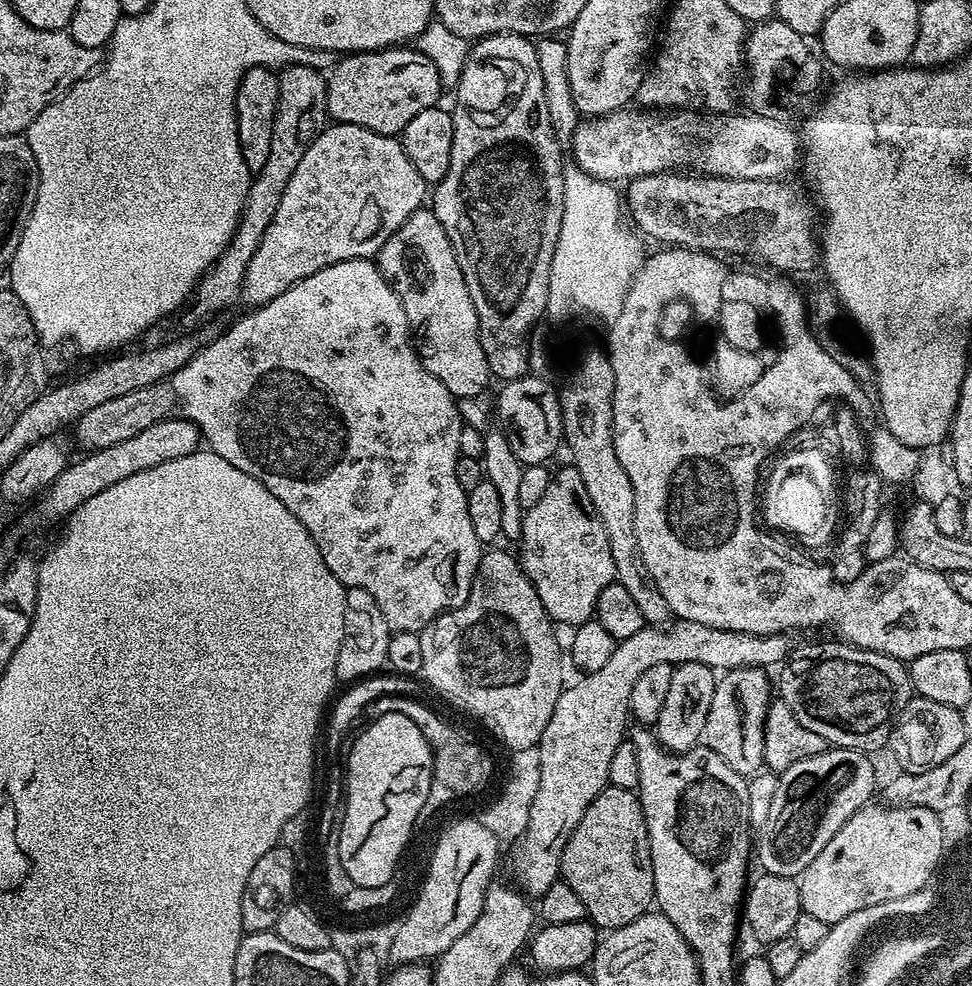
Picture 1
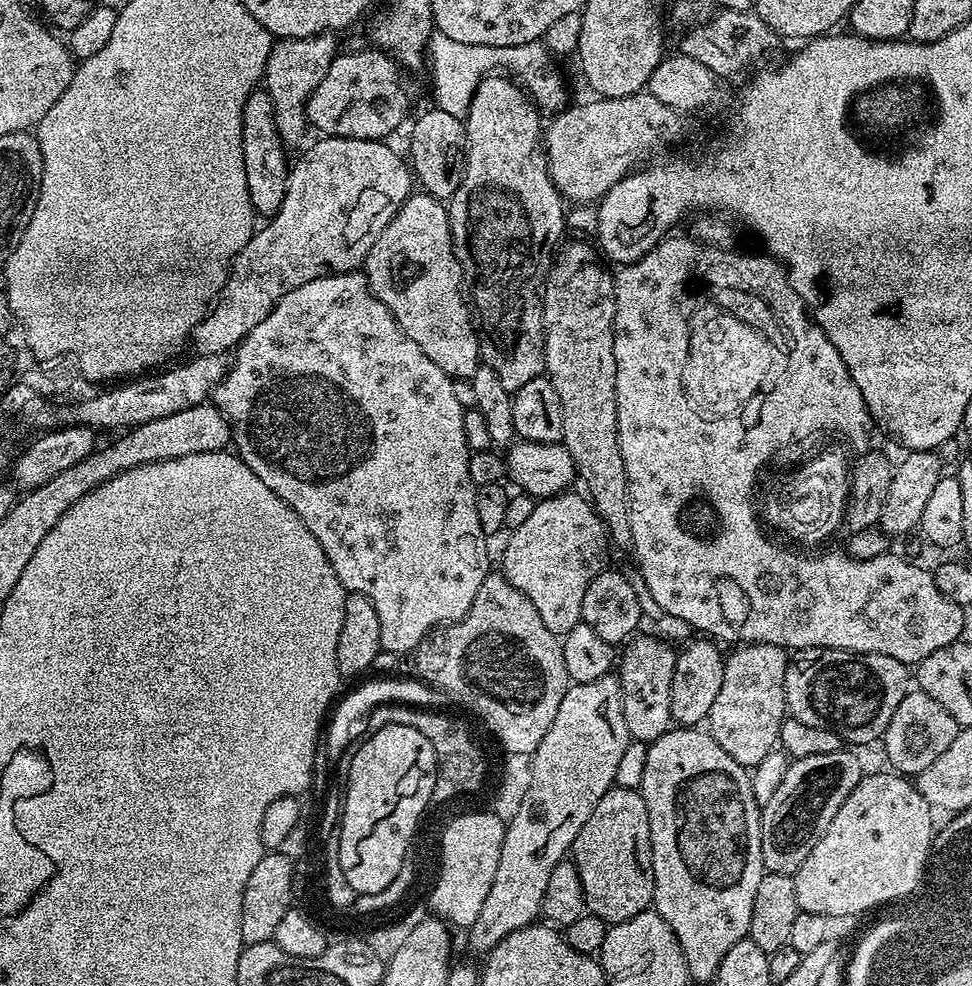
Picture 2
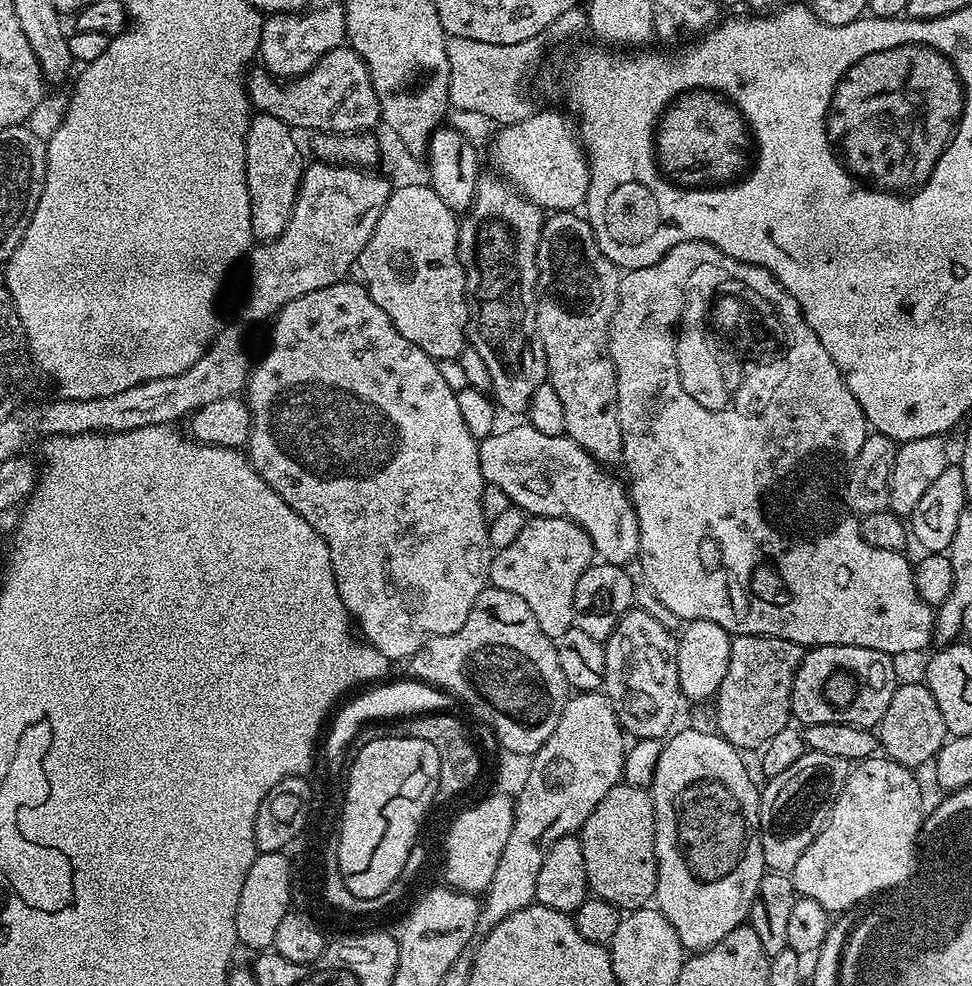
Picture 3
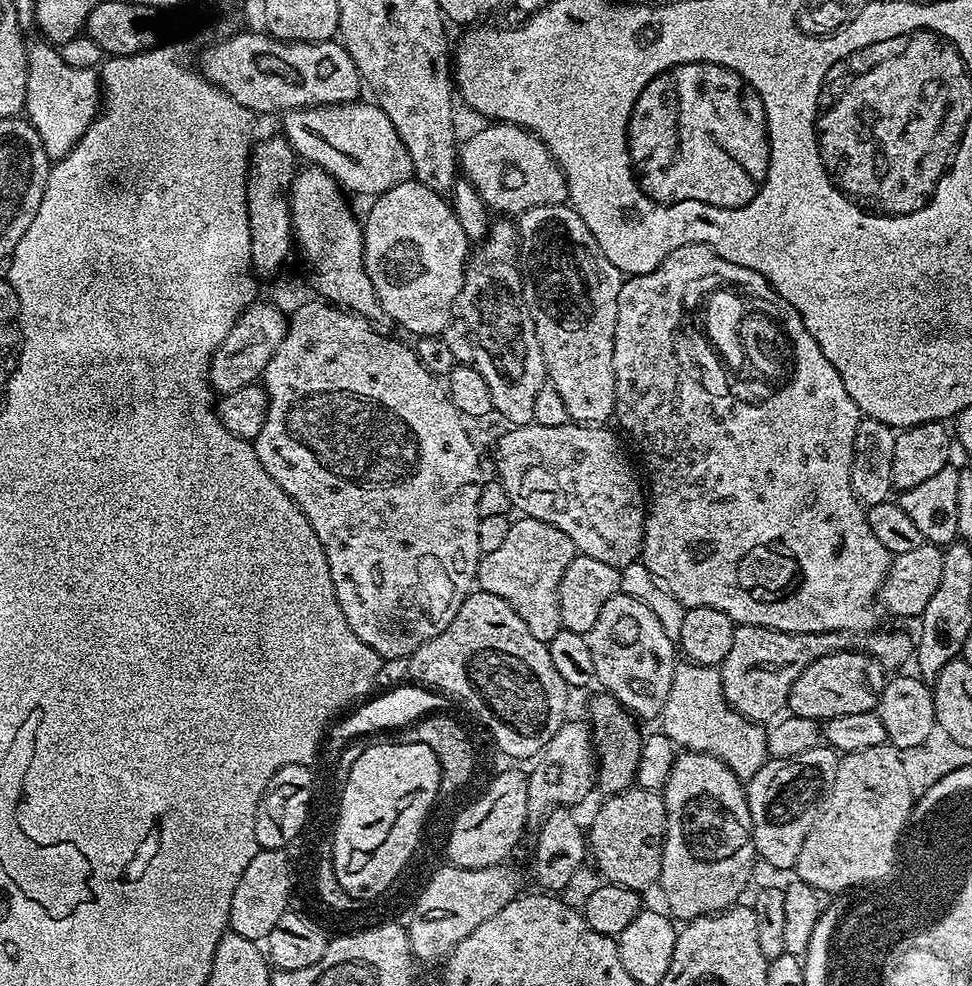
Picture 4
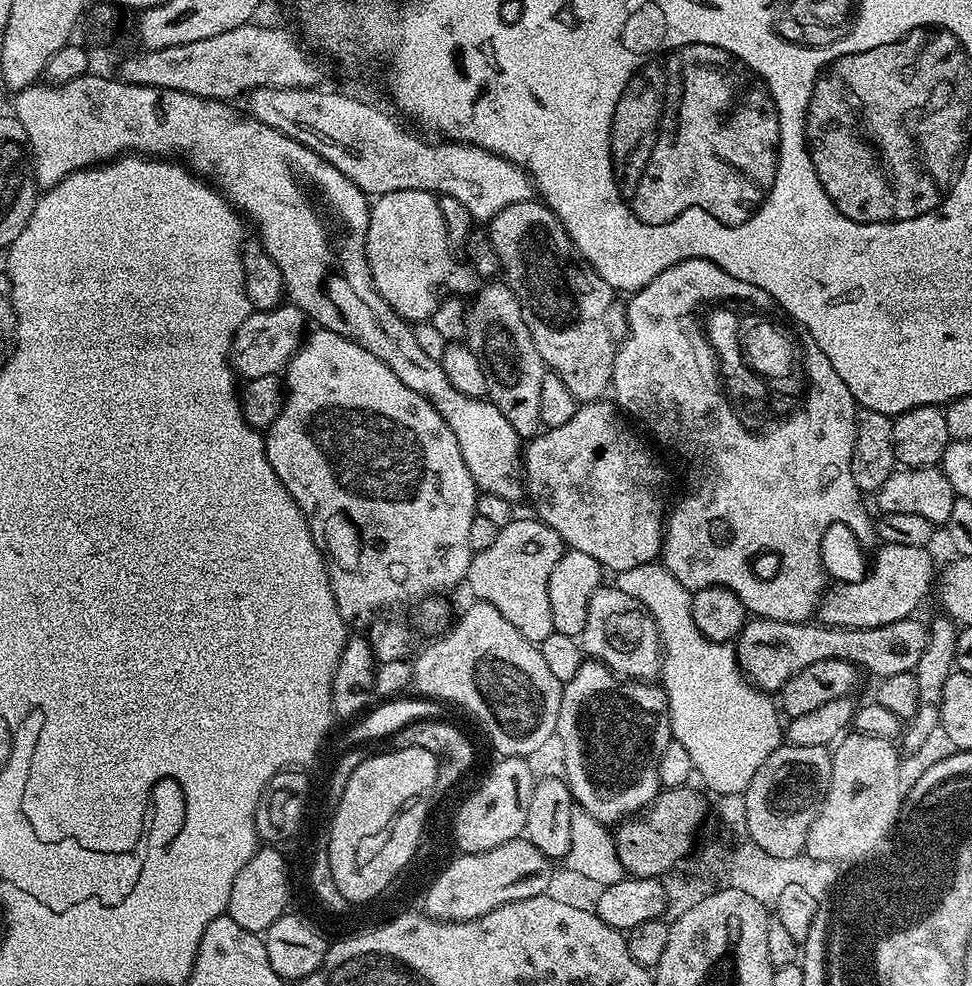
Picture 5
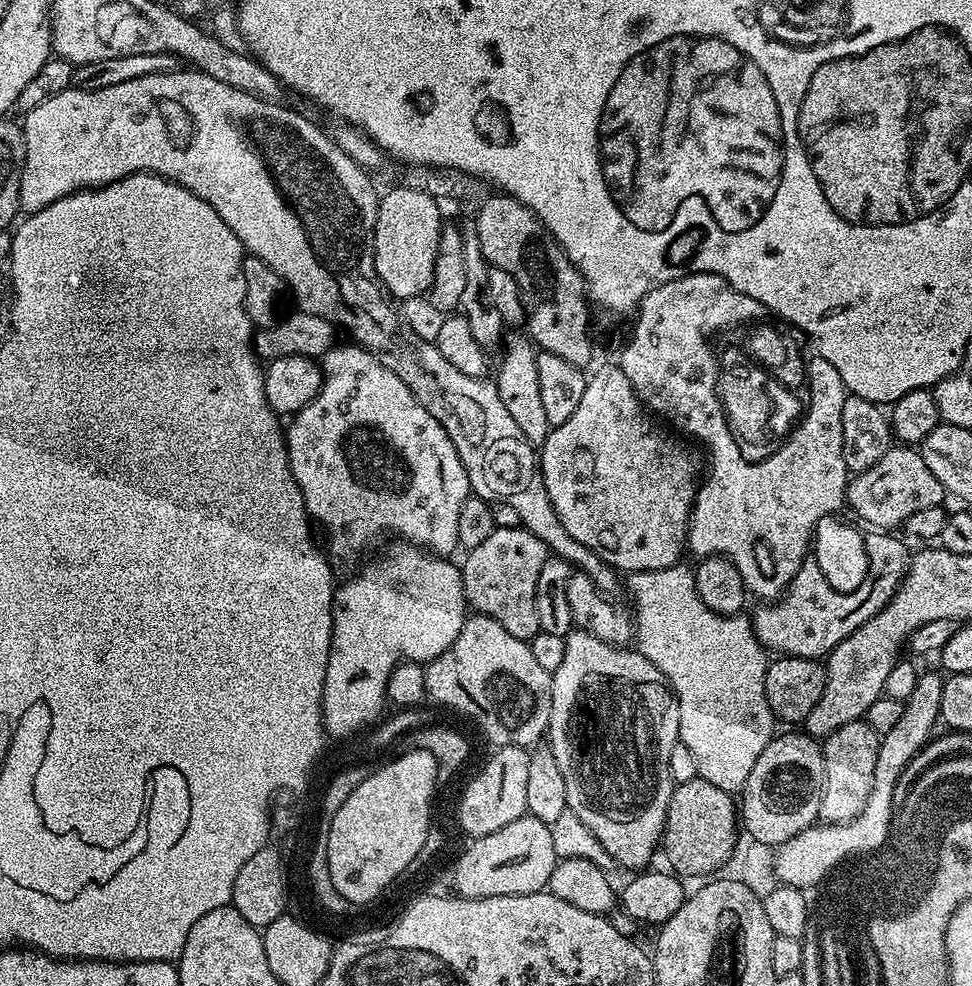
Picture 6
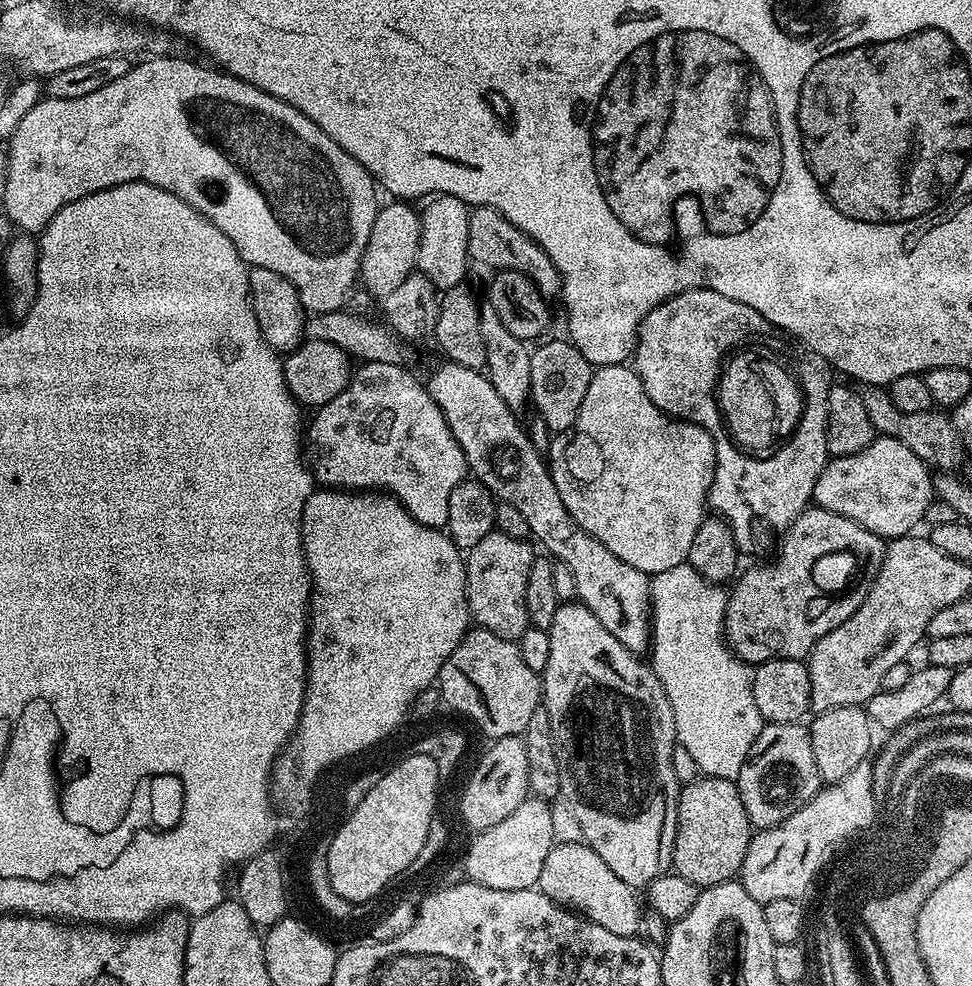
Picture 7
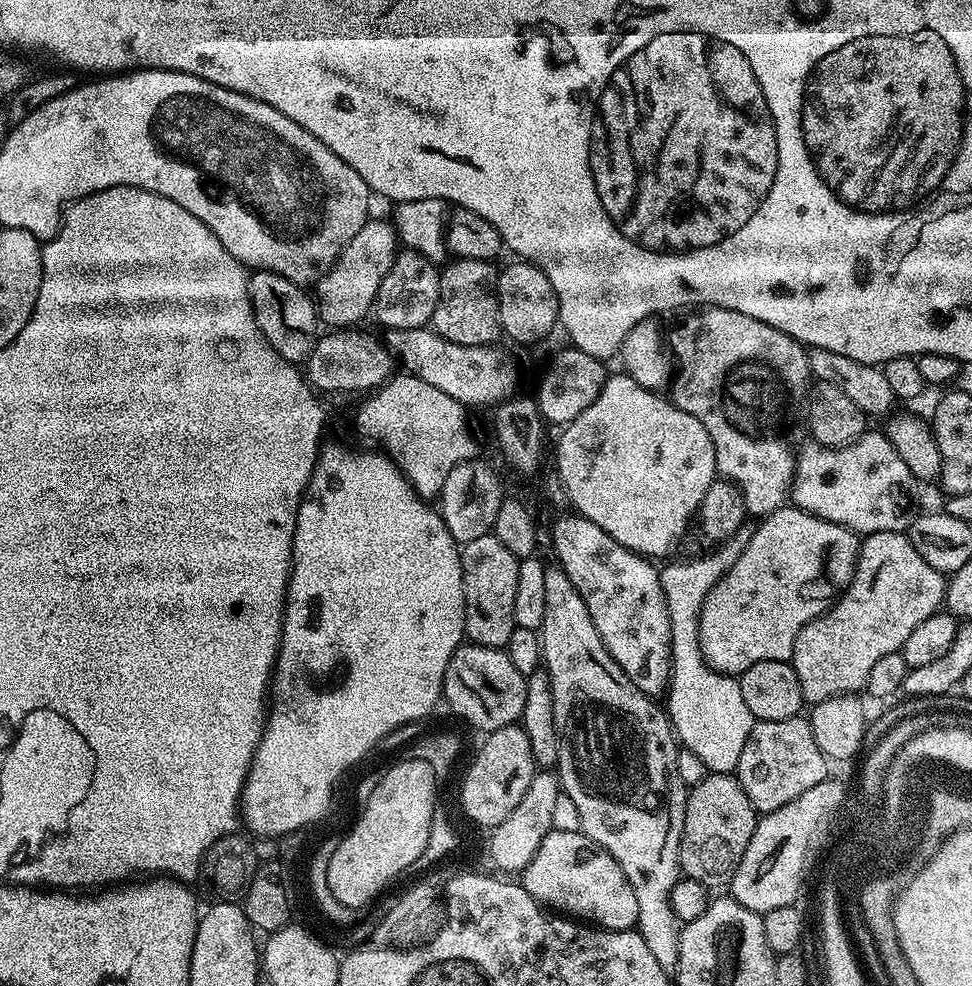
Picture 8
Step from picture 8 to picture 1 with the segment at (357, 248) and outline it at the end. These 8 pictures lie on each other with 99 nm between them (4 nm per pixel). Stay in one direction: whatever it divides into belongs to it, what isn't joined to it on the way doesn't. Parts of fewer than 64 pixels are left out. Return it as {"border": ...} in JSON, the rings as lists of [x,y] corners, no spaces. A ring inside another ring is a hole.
{"border":[[[421,206],[417,212],[410,214],[410,218],[406,218],[406,222],[402,222],[402,226],[380,248],[378,267],[394,294],[398,294],[402,310],[406,310],[416,352],[426,370],[434,374],[434,378],[438,378],[438,382],[442,382],[442,386],[446,386],[452,396],[483,397],[484,387],[487,386],[488,380],[493,379],[493,375],[482,350],[478,314],[466,290],[466,282],[462,278],[462,270],[458,266],[458,258],[454,254],[450,238],[446,238],[446,230],[442,230],[442,222],[438,222],[431,207]]]}

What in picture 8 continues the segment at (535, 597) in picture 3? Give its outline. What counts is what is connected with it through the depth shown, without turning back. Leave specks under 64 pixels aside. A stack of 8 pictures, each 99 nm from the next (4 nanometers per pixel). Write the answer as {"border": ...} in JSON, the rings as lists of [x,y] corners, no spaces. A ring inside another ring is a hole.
{"border":[[[491,534],[474,538],[463,545],[460,550],[462,562],[462,586],[464,587],[464,634],[471,643],[481,644],[487,648],[507,649],[510,634],[516,628],[514,618],[514,594],[518,591],[518,566],[520,560],[498,538]]]}

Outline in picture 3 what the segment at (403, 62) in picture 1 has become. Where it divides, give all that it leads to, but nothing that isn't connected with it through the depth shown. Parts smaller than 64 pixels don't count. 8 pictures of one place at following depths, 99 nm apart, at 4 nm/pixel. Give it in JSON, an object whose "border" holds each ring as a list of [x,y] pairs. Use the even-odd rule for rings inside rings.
{"border":[[[351,46],[330,50],[306,74],[283,81],[268,71],[249,71],[246,87],[251,107],[278,118],[293,130],[309,128],[309,133],[368,132],[381,123],[378,94],[370,82],[366,62]]]}

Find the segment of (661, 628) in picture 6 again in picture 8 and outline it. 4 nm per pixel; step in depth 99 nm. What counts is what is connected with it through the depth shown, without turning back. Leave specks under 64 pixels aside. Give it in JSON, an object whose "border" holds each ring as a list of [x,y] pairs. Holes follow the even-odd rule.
{"border":[[[746,522],[729,540],[723,541],[717,547],[720,548],[717,552],[708,552],[705,556],[694,557],[693,560],[676,560],[673,564],[663,565],[660,568],[662,594],[666,594],[666,606],[670,614],[670,642],[672,643],[672,676],[668,680],[666,689],[668,719],[672,722],[672,731],[675,732],[677,741],[694,754],[698,754],[698,758],[702,758],[702,762],[712,774],[735,773],[738,758],[742,758],[742,746],[746,746],[746,738],[750,738],[754,721],[750,710],[746,707],[746,702],[742,699],[739,679],[715,672],[704,661],[704,655],[700,649],[700,611],[710,590],[730,570],[730,566],[738,562],[742,550],[750,546],[750,538],[755,529],[755,523]]]}

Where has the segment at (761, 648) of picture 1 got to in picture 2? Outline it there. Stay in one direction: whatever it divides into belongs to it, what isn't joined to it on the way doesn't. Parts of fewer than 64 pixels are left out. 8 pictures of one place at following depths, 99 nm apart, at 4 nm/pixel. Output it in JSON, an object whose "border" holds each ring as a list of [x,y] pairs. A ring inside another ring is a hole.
{"border":[[[604,680],[569,686],[558,705],[558,714],[554,714],[550,730],[546,730],[546,738],[542,738],[532,753],[529,789],[522,798],[518,812],[507,821],[502,850],[498,854],[498,871],[494,874],[494,882],[490,882],[490,894],[486,894],[486,902],[482,902],[478,918],[474,918],[472,927],[466,932],[470,951],[490,953],[514,929],[537,923],[554,866],[569,855],[574,838],[578,838],[578,830],[582,830],[582,822],[586,822],[594,806],[598,806],[598,798],[614,786],[611,779],[604,780],[604,686]]]}

